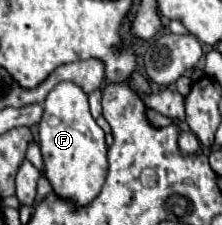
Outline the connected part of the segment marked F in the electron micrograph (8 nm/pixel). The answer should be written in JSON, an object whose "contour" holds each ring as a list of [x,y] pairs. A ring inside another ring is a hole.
{"contour":[[[60,82],[44,100],[44,116],[40,120],[40,148],[44,156],[44,176],[50,180],[52,190],[86,206],[100,192],[108,162],[104,130],[90,114],[88,94],[74,82]]]}

